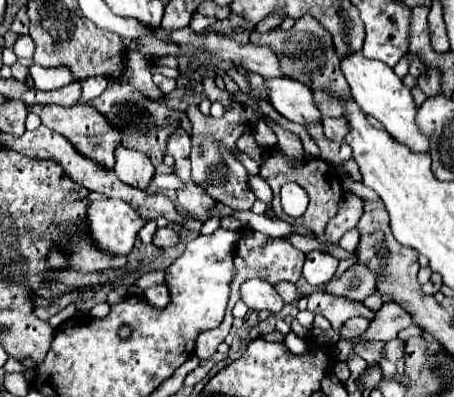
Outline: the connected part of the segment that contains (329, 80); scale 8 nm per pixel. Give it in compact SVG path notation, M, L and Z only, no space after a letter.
M302 16L292 30L282 32L282 30L270 30L266 34L252 32L250 42L254 44L264 44L270 46L278 56L280 56L280 66L290 78L298 78L300 82L310 82L314 100L318 110L328 112L328 116L342 116L344 114L344 102L352 100L348 82L344 80L344 74L340 70L340 60L336 56L336 50L332 48L332 38L330 34L312 18L312 16Z

